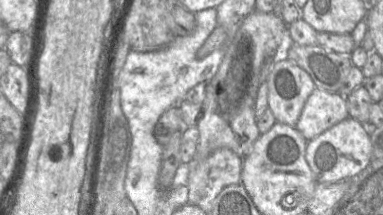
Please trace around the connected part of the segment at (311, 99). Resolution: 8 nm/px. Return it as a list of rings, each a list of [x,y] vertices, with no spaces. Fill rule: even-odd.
[[[315,88],[308,97],[295,128],[310,141],[348,117],[345,97]]]

